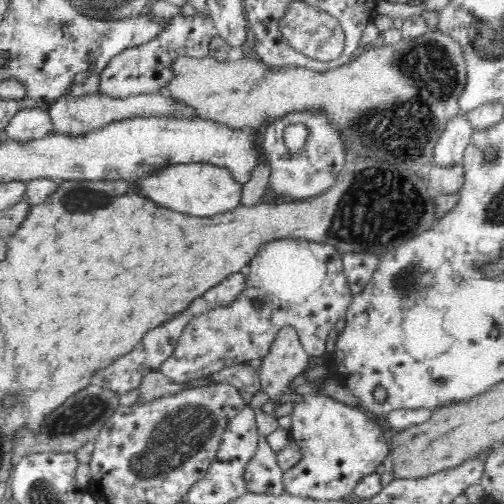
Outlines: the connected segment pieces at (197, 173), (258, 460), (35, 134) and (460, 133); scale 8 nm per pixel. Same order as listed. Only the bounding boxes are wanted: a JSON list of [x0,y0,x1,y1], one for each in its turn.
[[142,163,242,217],[247,436,282,494],[3,108,52,144],[434,113,473,166]]

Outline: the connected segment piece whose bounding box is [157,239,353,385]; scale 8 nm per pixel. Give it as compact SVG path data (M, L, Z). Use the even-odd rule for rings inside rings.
M304 239L273 240L260 247L247 270L247 285L240 295L229 303L205 310L184 327L172 356L158 366L160 375L174 385L182 385L201 377L211 378L226 367L264 359L270 353L276 336L286 327L294 329L300 345L311 359L327 355L327 338L332 330L339 329L353 299L343 273L341 253L331 246Z

